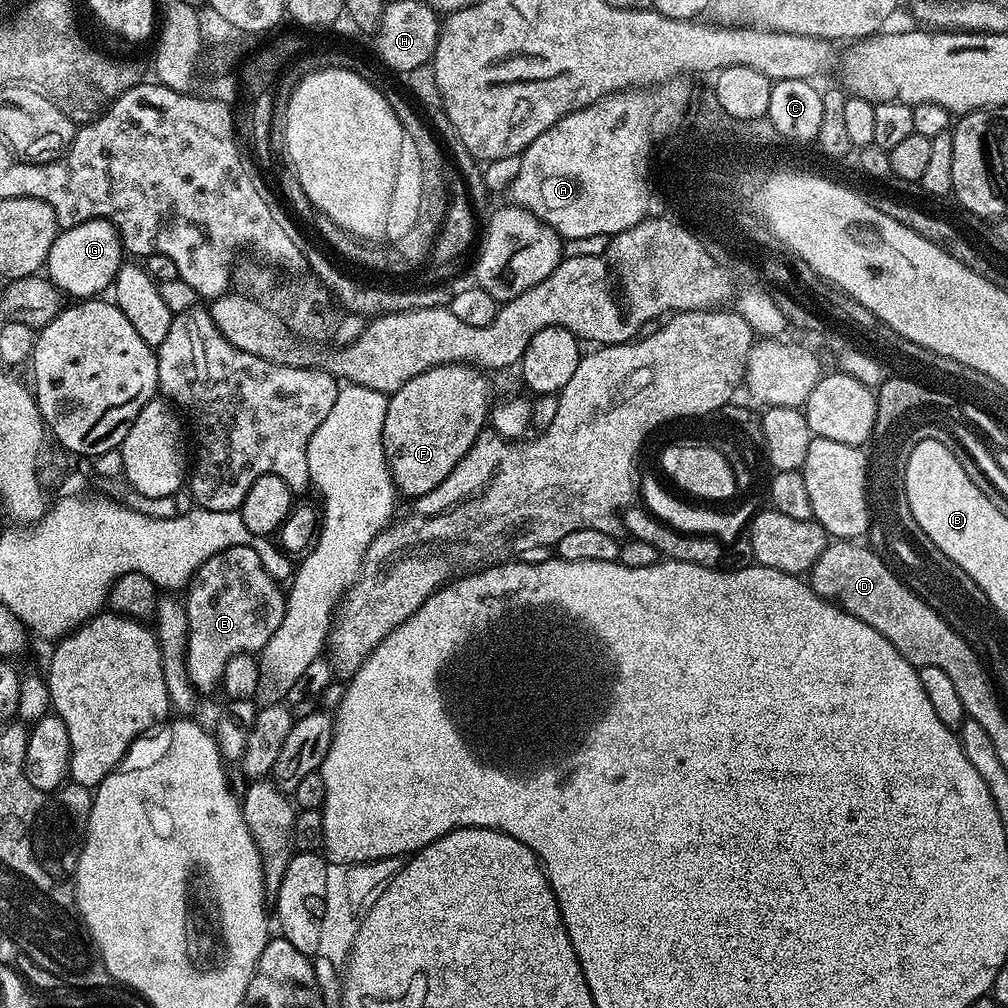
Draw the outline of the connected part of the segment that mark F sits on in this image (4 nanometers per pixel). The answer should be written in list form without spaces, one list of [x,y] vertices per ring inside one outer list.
[[[443,364],[423,371],[388,396],[386,422],[382,422],[384,461],[388,463],[388,473],[401,497],[415,498],[430,494],[430,490],[446,480],[481,432],[485,431],[492,400],[490,384],[483,375],[487,376],[473,365]]]

